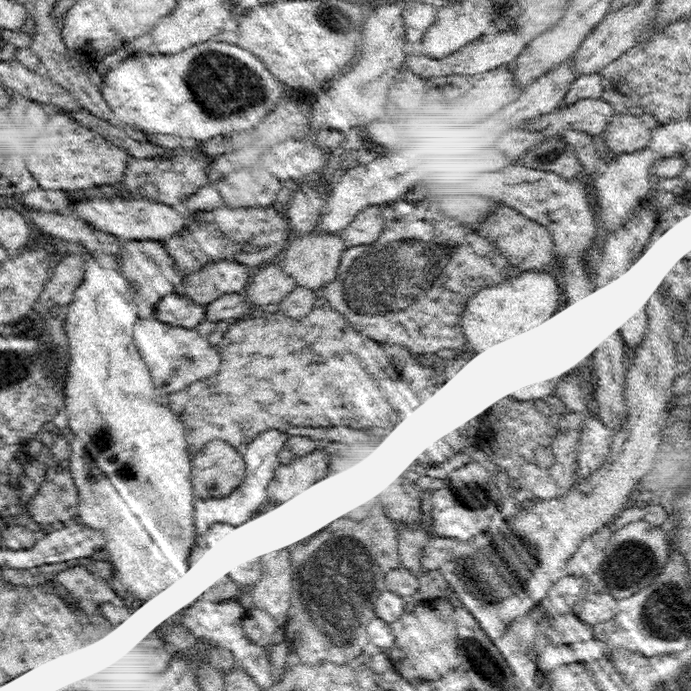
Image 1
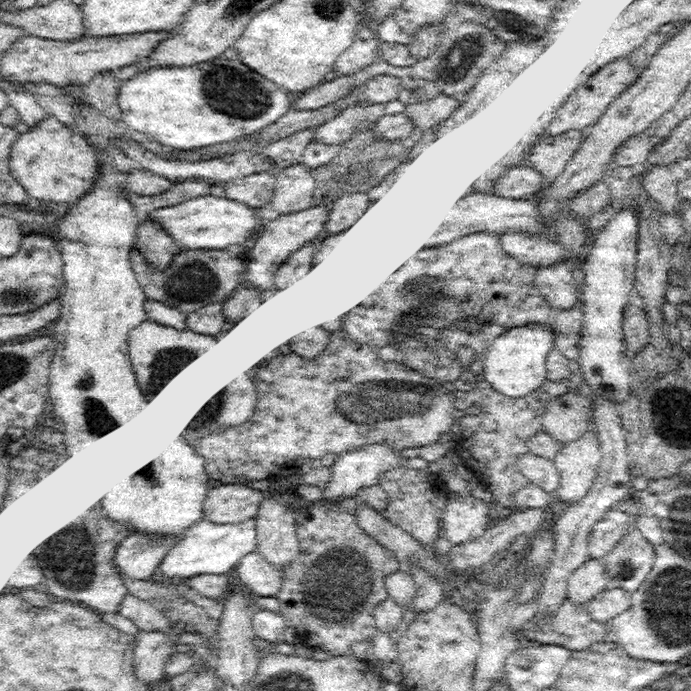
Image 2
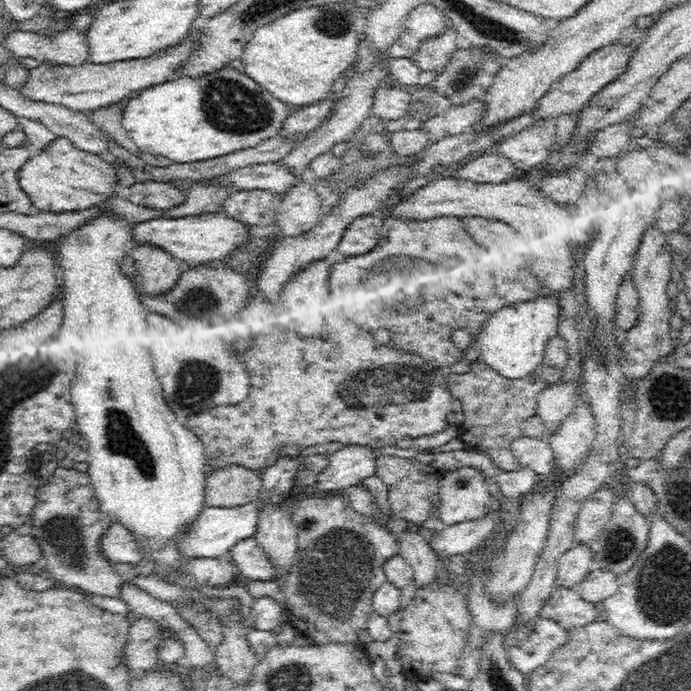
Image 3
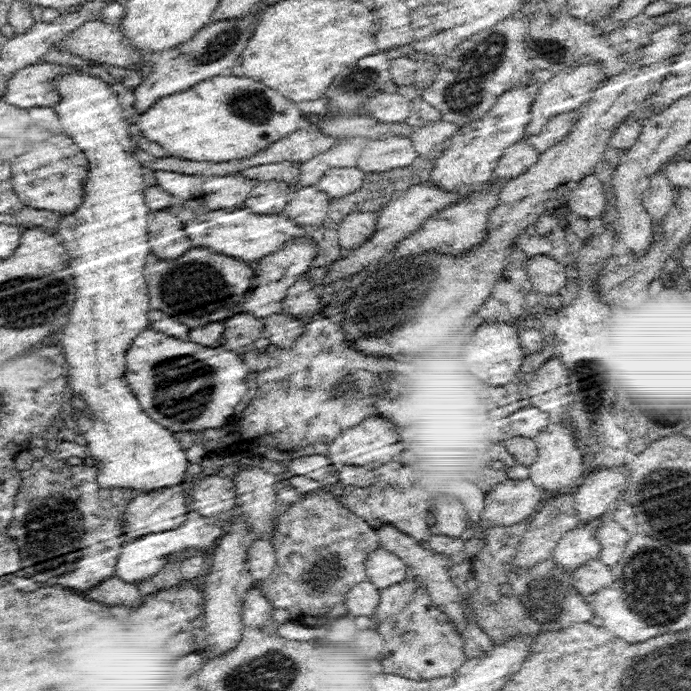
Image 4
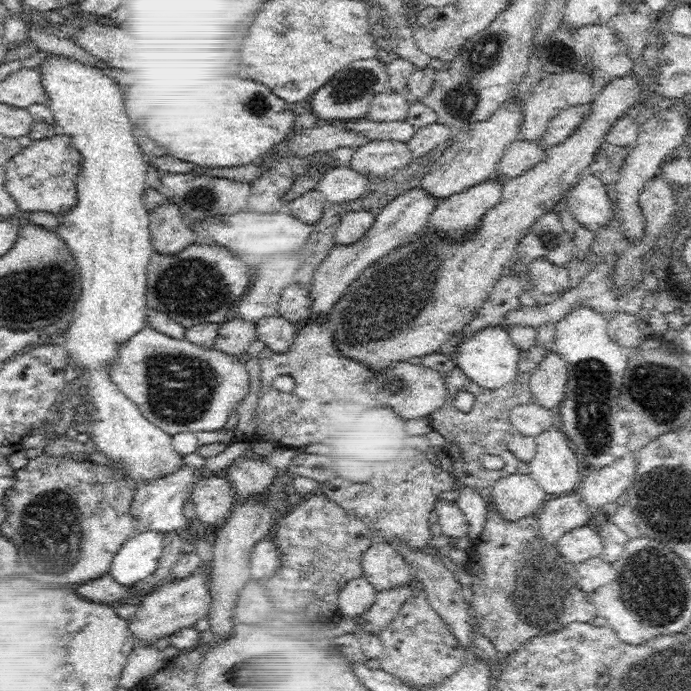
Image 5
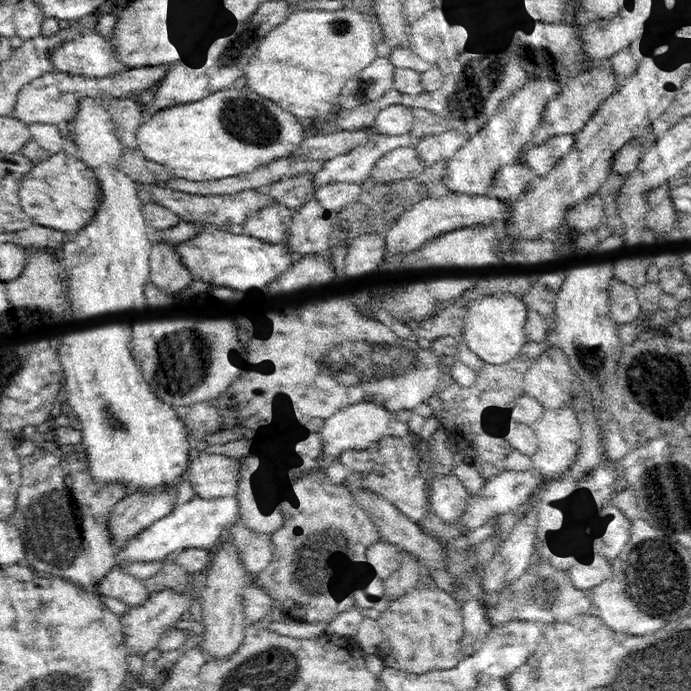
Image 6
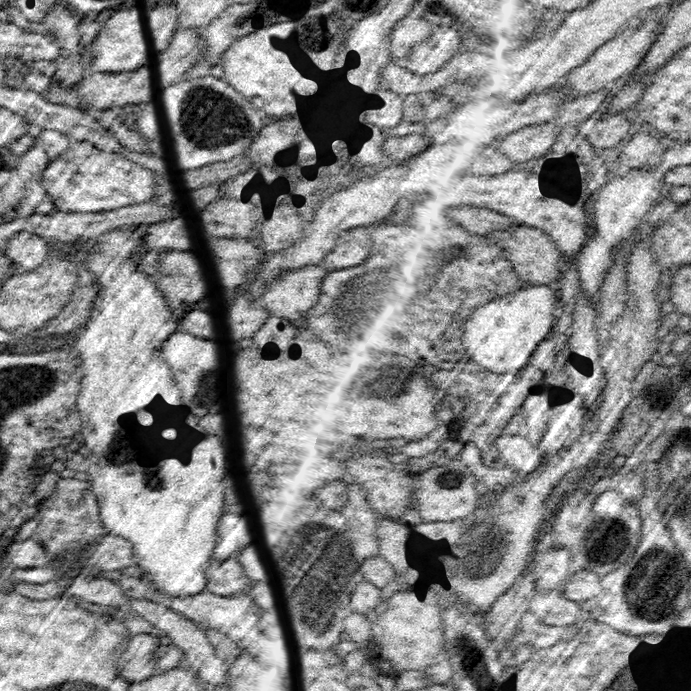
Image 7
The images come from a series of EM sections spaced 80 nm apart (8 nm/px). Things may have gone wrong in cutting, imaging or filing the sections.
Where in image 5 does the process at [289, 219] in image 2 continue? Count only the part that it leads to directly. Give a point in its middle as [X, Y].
[277, 271]

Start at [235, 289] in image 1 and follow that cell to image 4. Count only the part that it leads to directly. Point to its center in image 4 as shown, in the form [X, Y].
[202, 286]

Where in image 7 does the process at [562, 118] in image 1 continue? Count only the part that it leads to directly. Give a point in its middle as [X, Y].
[604, 132]

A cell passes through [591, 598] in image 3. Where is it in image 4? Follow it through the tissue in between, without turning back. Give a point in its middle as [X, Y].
[592, 577]

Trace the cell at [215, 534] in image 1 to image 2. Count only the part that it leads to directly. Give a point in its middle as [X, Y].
[261, 579]

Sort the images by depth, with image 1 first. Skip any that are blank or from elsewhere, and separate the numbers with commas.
1, 7, 3, 2, 6, 4, 5

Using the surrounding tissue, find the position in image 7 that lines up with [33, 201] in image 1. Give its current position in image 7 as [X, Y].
[57, 224]

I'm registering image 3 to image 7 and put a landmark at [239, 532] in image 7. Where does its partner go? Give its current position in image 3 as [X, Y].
[226, 528]

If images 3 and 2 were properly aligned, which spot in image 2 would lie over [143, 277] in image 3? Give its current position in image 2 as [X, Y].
[144, 266]

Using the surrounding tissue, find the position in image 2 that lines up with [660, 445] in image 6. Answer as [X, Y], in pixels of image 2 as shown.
[681, 474]

